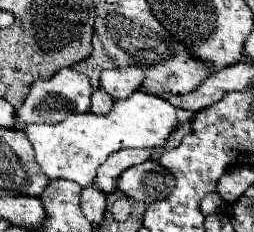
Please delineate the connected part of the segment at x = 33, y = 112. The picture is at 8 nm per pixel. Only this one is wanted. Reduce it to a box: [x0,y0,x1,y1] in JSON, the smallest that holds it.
[17,69,93,123]

